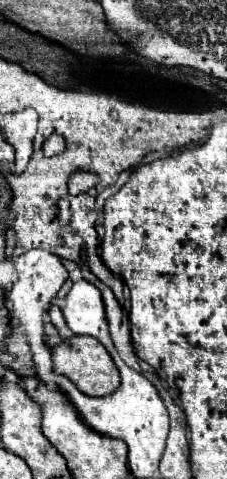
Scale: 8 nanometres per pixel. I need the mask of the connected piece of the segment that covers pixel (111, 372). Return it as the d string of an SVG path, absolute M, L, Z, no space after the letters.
M75 335L71 339L65 339L61 345L53 347L53 363L55 371L69 377L85 395L109 395L121 383L119 369L115 367L107 349L97 339L87 335Z

